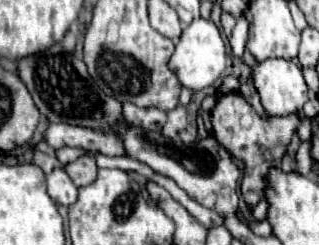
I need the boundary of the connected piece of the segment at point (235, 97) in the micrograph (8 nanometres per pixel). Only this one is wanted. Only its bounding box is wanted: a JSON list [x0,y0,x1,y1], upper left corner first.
[211,92,303,208]

